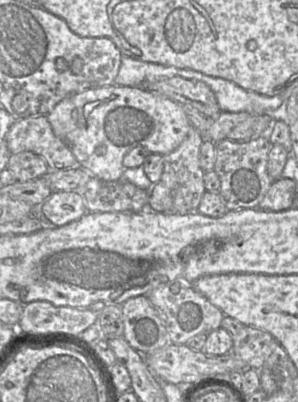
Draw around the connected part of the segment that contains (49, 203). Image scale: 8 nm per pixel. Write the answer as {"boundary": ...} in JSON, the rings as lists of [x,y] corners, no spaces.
{"boundary":[[[54,191],[41,204],[41,212],[51,224],[61,226],[81,218],[86,207],[76,191]]]}

